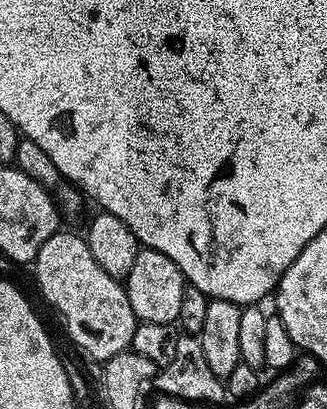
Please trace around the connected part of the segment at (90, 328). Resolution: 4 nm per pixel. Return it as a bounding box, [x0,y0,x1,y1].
[34,228,138,364]

